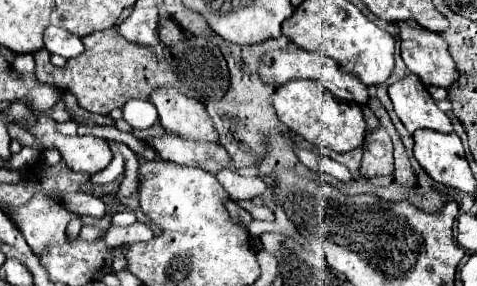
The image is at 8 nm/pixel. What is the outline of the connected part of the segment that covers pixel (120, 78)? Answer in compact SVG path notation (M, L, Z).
M116 29L96 31L90 37L84 37L84 53L68 59L64 67L54 67L50 63L50 53L40 49L34 53L36 59L36 79L42 83L52 83L62 91L76 95L78 105L90 113L108 115L112 109L120 109L126 101L138 97L148 99L154 87L160 87L160 77L148 77L144 69L144 51L136 51L136 45L124 41Z

